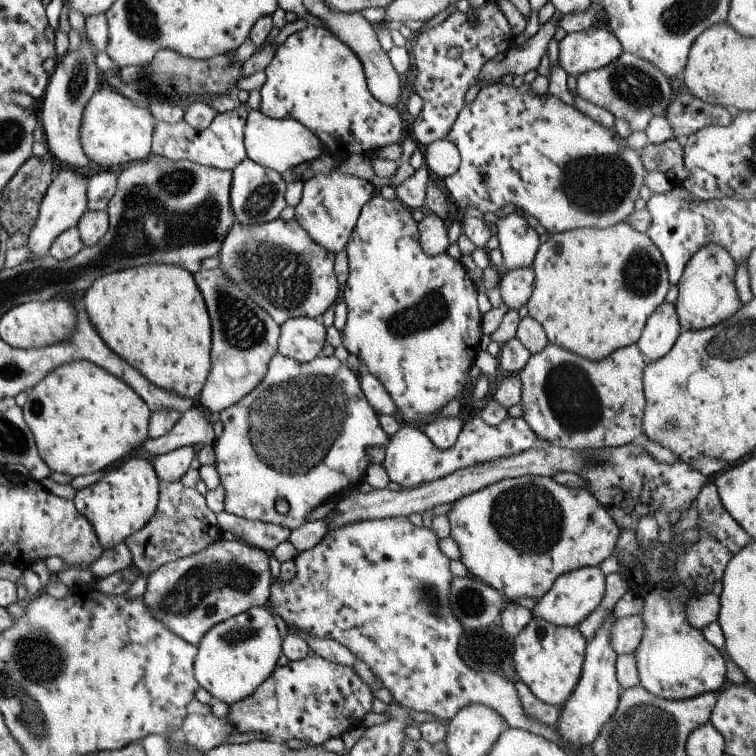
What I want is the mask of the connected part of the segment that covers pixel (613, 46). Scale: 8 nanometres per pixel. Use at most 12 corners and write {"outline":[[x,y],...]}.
{"outline":[[604,25],[567,33],[558,65],[574,77],[623,52]]}

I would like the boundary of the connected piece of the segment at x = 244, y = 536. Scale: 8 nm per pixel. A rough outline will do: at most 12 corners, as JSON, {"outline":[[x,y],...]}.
{"outline":[[214,515],[221,531],[271,554],[290,530],[244,519]]}

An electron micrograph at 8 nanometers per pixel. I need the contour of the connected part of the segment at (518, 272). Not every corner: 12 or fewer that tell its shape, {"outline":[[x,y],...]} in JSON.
{"outline":[[531,267],[507,271],[497,287],[508,309],[526,304],[533,290]]}

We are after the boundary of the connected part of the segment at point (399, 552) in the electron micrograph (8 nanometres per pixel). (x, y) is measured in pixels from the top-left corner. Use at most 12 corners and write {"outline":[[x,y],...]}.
{"outline":[[402,516],[327,531],[265,608],[345,646],[393,702],[488,706],[563,749],[457,653],[449,559]]}

